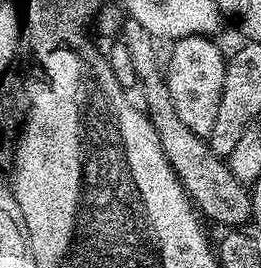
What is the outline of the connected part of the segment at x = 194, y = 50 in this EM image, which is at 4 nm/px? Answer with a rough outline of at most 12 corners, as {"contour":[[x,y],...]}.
{"contour":[[212,37],[178,38],[167,58],[175,112],[208,136],[226,55]]}

